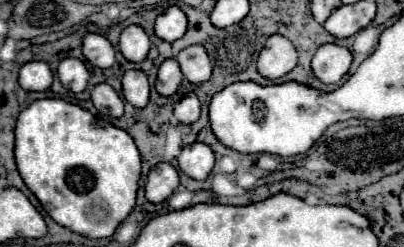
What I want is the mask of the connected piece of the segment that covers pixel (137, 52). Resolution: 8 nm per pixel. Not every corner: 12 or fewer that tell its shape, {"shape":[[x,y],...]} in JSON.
{"shape":[[127,26],[119,50],[129,62],[149,52],[149,36],[141,26]]}

